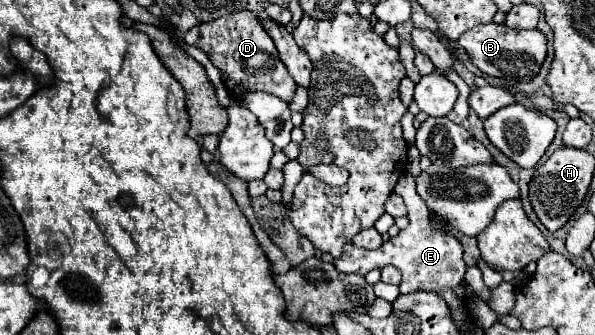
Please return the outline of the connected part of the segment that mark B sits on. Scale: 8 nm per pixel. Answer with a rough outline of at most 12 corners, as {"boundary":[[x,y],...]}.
{"boundary":[[482,24],[458,44],[474,66],[530,82],[544,58],[540,30]]}

